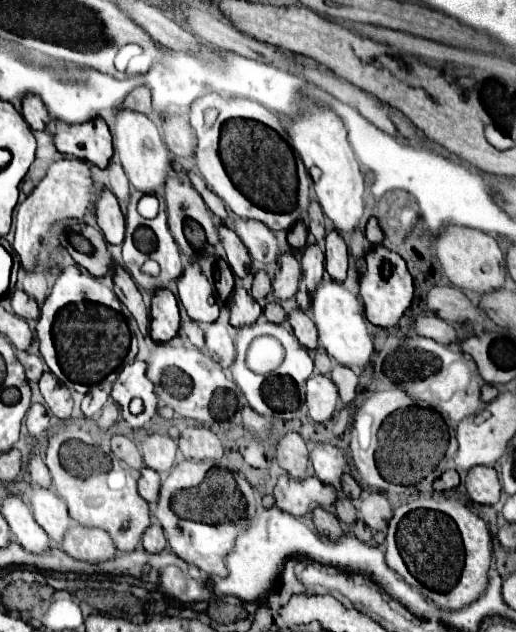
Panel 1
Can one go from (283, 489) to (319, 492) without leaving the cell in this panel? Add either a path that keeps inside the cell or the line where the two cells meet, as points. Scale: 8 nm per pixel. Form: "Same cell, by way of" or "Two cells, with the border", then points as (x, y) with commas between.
Same cell, by way of (301, 494)

